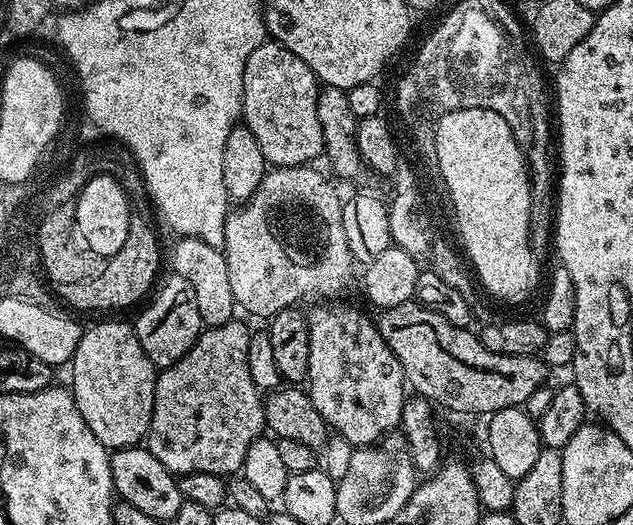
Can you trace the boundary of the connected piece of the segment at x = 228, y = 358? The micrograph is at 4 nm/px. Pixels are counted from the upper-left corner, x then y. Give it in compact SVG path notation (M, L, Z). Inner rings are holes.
M236 318L228 324L207 328L199 333L197 342L173 366L162 369L155 377L155 397L151 425L145 437L145 447L176 477L204 472L224 478L242 473L249 446L265 432L261 390L249 374L249 328Z

